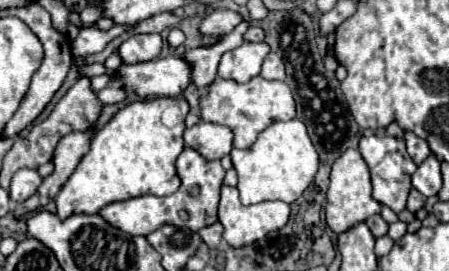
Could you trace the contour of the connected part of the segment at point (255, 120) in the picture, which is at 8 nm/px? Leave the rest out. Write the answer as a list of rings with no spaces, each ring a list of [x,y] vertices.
[[[255,76],[249,82],[239,84],[235,80],[215,78],[207,86],[207,92],[199,98],[199,116],[205,122],[215,122],[231,128],[235,148],[249,148],[257,140],[259,132],[263,132],[263,128],[267,128],[269,124],[295,118],[295,102],[287,84],[279,80],[271,82]]]

